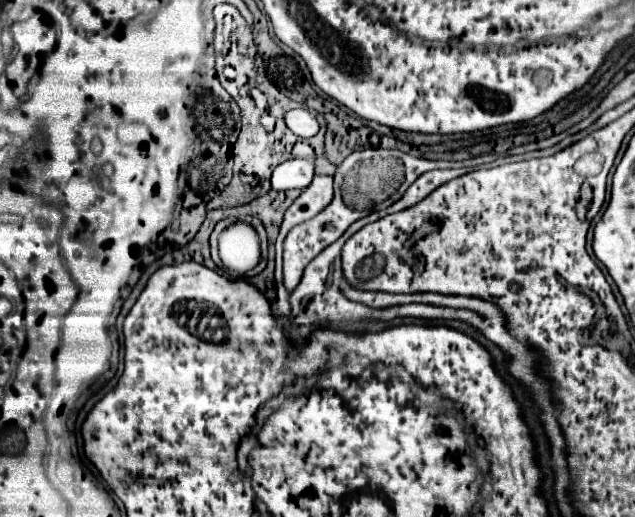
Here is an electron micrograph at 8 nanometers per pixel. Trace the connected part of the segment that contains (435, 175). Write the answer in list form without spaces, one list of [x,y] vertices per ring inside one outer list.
[[[436,169],[436,171],[428,171],[424,175],[420,175],[404,193],[404,197],[400,199],[400,205],[404,205],[404,209],[416,205],[418,201],[422,201],[428,193],[432,193],[434,189],[438,189],[442,183],[464,175],[464,169]]]

